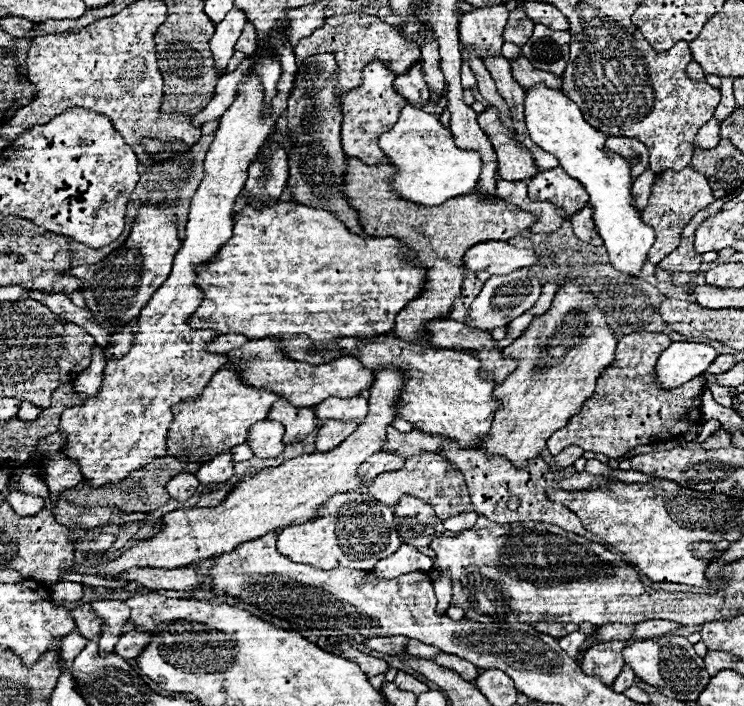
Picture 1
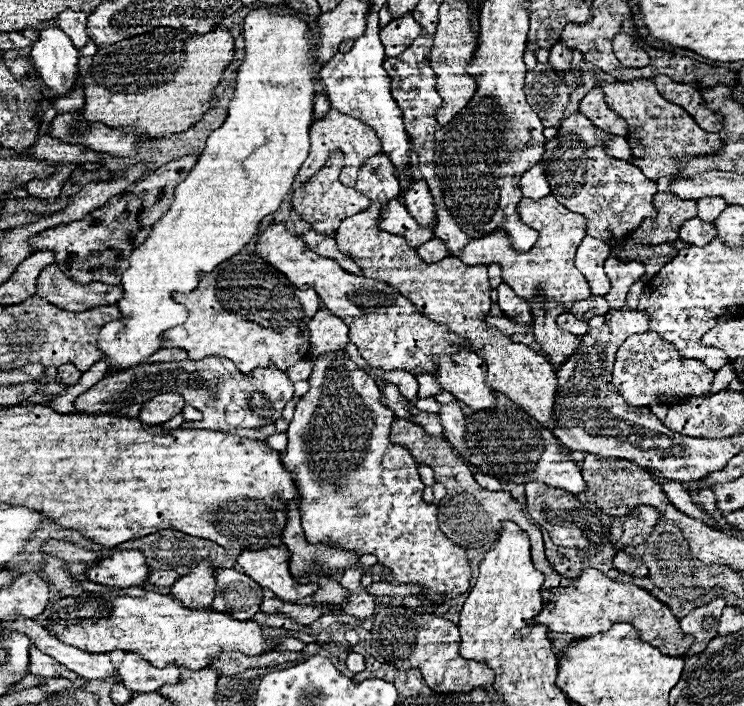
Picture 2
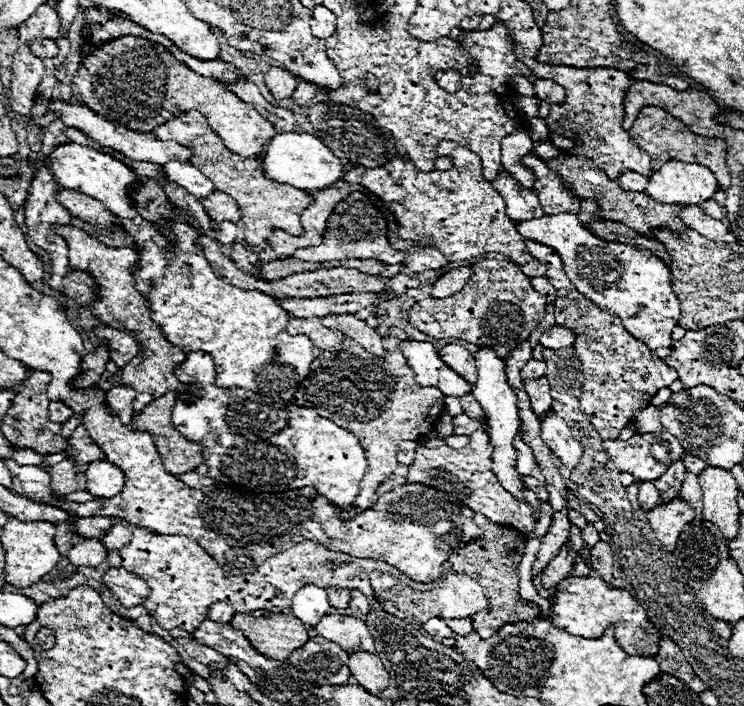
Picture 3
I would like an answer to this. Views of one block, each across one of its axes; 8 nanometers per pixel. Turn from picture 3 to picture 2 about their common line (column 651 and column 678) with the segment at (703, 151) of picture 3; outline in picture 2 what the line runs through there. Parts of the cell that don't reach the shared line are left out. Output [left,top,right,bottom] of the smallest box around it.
[598,80,722,180]

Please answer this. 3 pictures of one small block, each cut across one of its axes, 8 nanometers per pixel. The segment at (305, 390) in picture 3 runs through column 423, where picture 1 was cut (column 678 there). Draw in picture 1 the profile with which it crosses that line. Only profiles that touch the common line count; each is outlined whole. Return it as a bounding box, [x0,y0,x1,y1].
[548,332,702,460]

